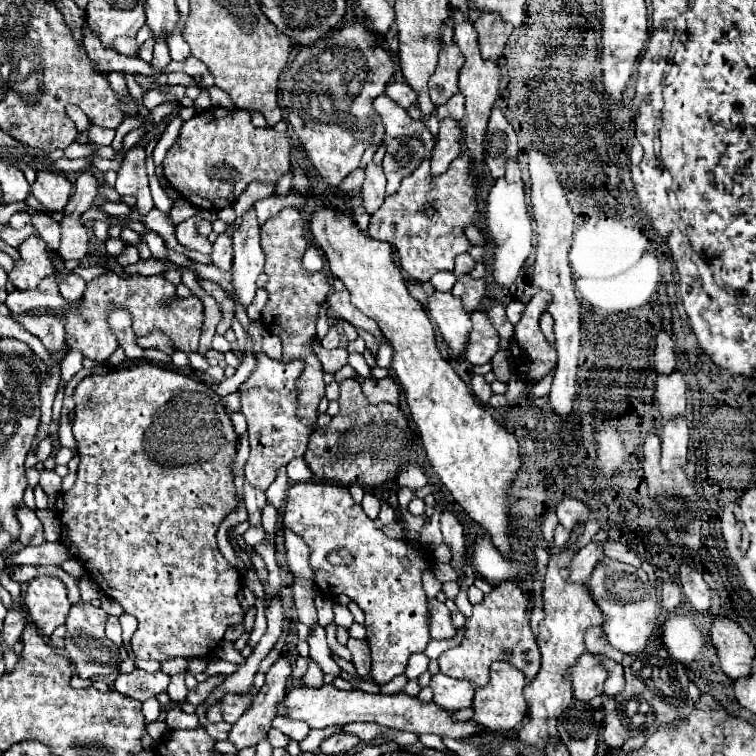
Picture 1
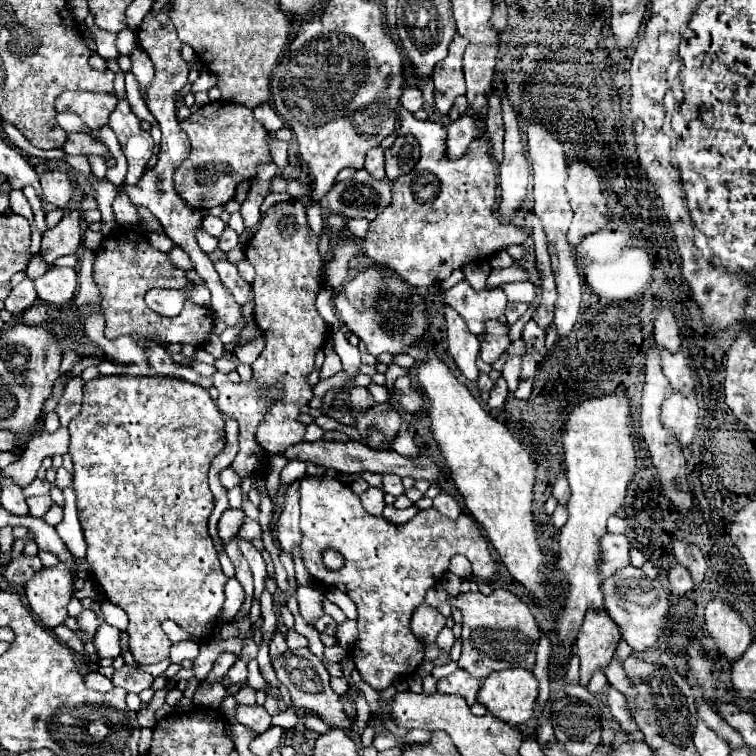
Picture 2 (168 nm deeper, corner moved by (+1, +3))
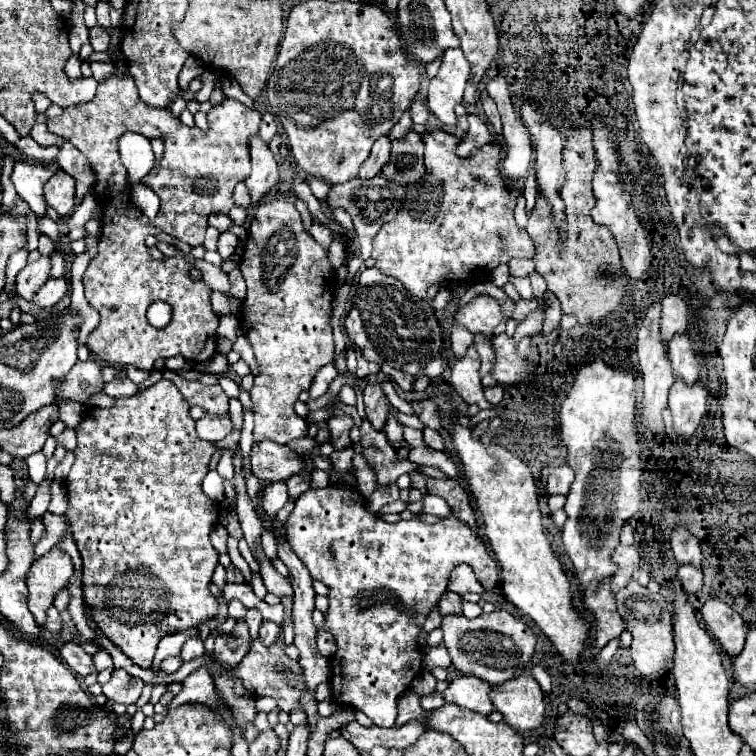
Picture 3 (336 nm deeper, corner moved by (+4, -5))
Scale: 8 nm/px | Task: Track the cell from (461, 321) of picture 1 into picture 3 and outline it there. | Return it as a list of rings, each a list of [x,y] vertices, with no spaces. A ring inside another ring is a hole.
[[[470,346],[462,358],[454,360],[450,368],[450,384],[468,404],[478,404],[484,410],[484,408],[490,408],[490,404],[486,402],[482,394],[482,382],[478,376],[478,368],[480,368],[480,356],[476,348]]]

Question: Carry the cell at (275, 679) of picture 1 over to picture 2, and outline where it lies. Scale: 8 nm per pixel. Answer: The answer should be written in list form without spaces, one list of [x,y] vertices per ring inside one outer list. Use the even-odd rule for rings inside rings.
[[[279,630],[273,632],[273,638],[269,642],[269,652],[271,652],[271,658],[279,658],[283,652],[287,650],[287,644],[285,644],[285,638]]]

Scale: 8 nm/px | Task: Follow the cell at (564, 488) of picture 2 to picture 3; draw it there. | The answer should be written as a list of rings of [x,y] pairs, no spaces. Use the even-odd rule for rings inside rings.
[[[560,466],[548,476],[548,484],[546,484],[548,494],[566,496],[570,492],[572,482],[574,482],[574,472],[570,472],[570,468],[566,468],[566,466]]]

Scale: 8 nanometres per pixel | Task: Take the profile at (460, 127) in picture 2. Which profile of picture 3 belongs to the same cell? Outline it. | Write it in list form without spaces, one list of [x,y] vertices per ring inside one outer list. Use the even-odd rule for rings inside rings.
[[[470,114],[470,116],[468,116],[468,124],[470,124],[468,134],[466,134],[466,136],[462,138],[462,142],[456,146],[456,154],[462,156],[462,158],[472,156],[480,146],[484,146],[484,144],[488,144],[488,142],[494,140],[490,128],[488,128],[478,116]]]

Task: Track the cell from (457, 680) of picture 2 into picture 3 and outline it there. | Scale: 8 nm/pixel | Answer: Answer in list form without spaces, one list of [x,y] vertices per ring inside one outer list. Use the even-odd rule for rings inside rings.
[[[458,676],[448,684],[448,688],[442,694],[444,700],[450,704],[458,704],[480,714],[490,714],[494,706],[488,698],[488,692],[490,684],[486,684],[484,680],[478,680],[476,676]]]

